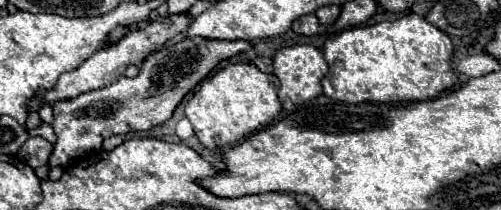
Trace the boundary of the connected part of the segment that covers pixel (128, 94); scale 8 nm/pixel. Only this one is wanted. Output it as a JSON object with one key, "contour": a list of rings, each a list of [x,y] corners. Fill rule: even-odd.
{"contour":[[[184,37],[180,43],[158,49],[150,53],[140,73],[132,79],[120,77],[116,83],[82,93],[74,99],[54,101],[54,121],[52,129],[58,137],[50,163],[72,167],[82,155],[90,151],[100,151],[106,137],[126,135],[128,131],[150,131],[158,125],[164,125],[174,109],[180,105],[184,95],[192,91],[222,59],[238,55],[250,47],[248,41],[220,41],[220,39],[204,39],[204,37]]]}

